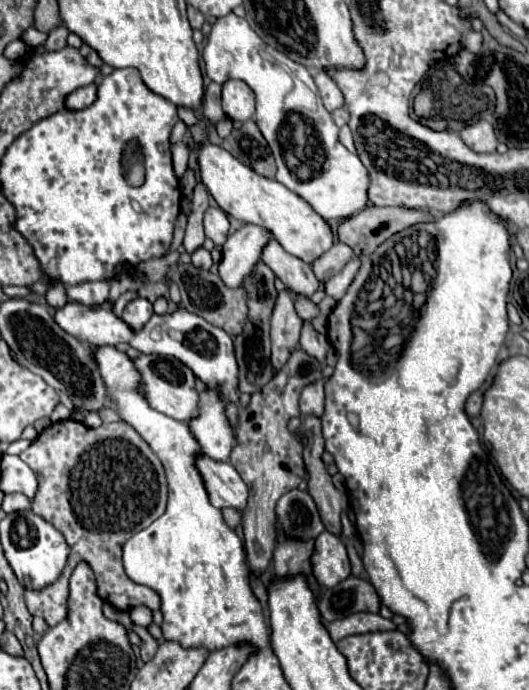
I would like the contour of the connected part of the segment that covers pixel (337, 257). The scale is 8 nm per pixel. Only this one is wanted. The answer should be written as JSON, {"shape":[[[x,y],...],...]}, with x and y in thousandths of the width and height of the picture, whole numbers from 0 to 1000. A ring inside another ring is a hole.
{"shape":[[[639,348],[631,351],[631,357],[612,368],[605,371],[590,388],[594,388],[594,397],[605,409],[616,409],[620,403],[628,403],[635,394],[643,394],[654,380],[665,374],[665,359],[658,359],[658,354],[643,354]]]}

